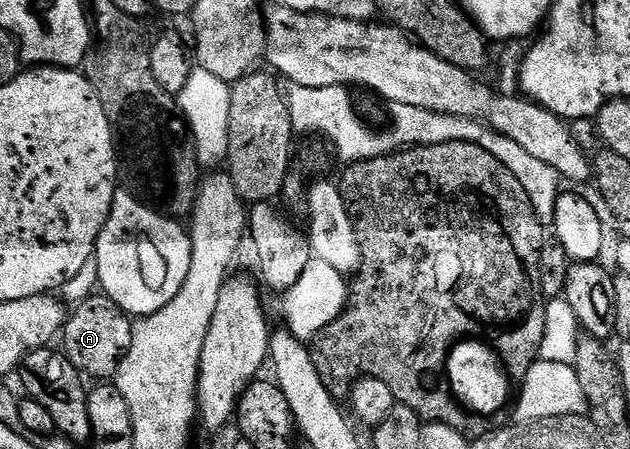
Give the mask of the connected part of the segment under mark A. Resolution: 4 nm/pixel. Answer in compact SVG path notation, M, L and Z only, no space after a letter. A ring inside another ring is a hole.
M94 293L89 299L76 304L77 311L68 316L63 328L65 347L63 353L80 371L82 376L93 381L109 381L114 378L127 353L131 349L134 320L125 314L125 310L104 293Z

